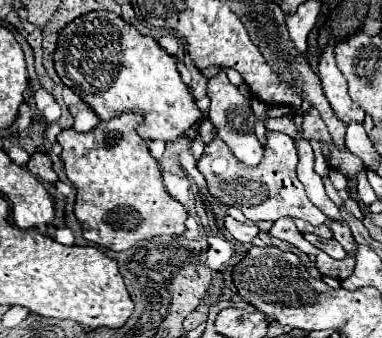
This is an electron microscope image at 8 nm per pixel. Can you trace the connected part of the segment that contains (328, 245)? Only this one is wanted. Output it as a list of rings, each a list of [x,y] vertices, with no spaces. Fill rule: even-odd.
[[[305,234],[305,238],[307,238],[313,246],[317,246],[319,250],[323,250],[325,254],[329,254],[329,256],[335,258],[335,260],[343,260],[343,256],[347,256],[347,252],[343,250],[343,246],[341,246],[335,238],[325,240],[325,238],[319,238],[319,236],[315,236],[315,234]]]

